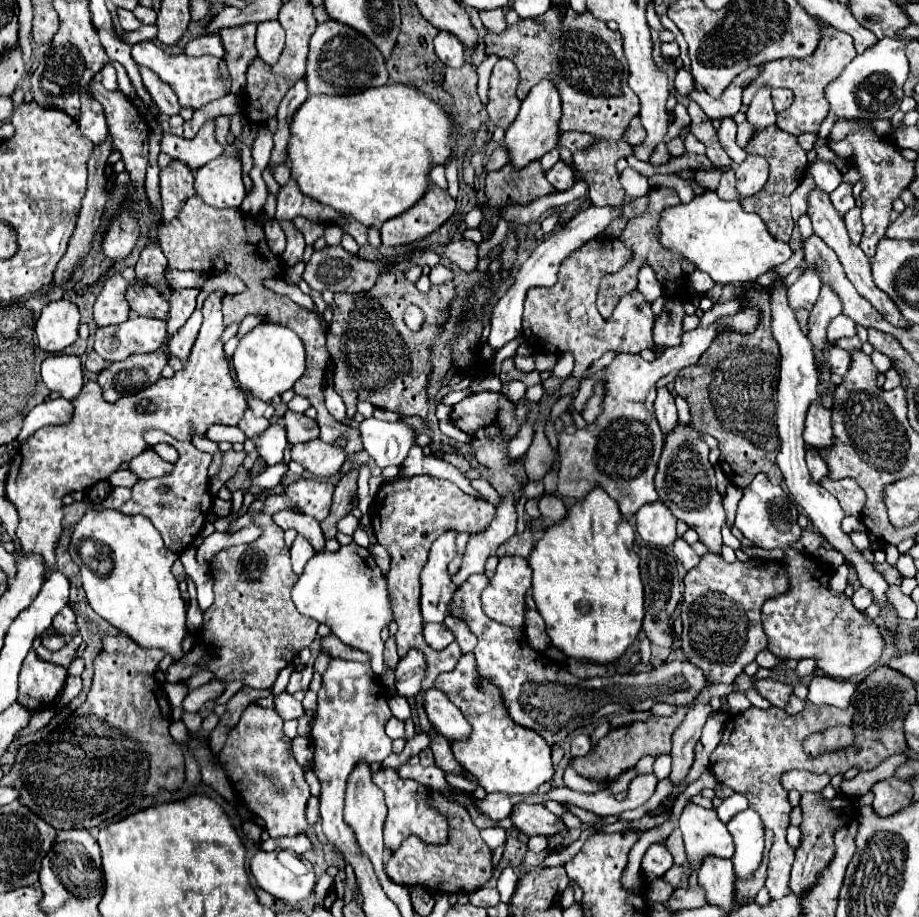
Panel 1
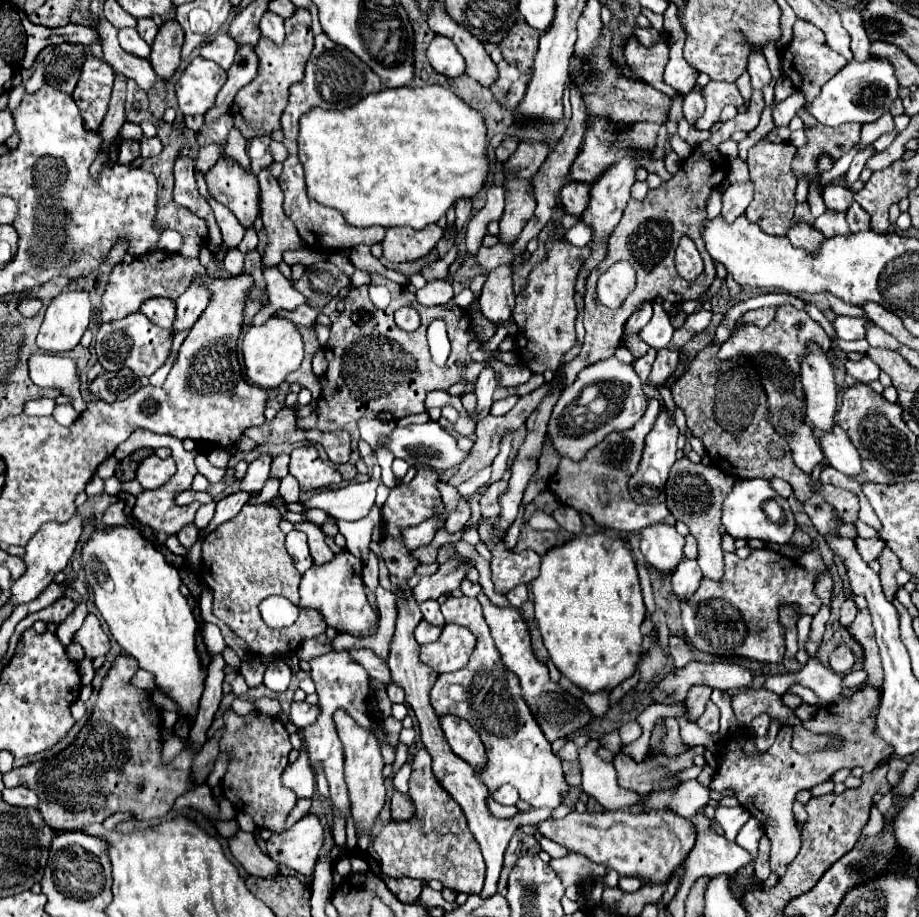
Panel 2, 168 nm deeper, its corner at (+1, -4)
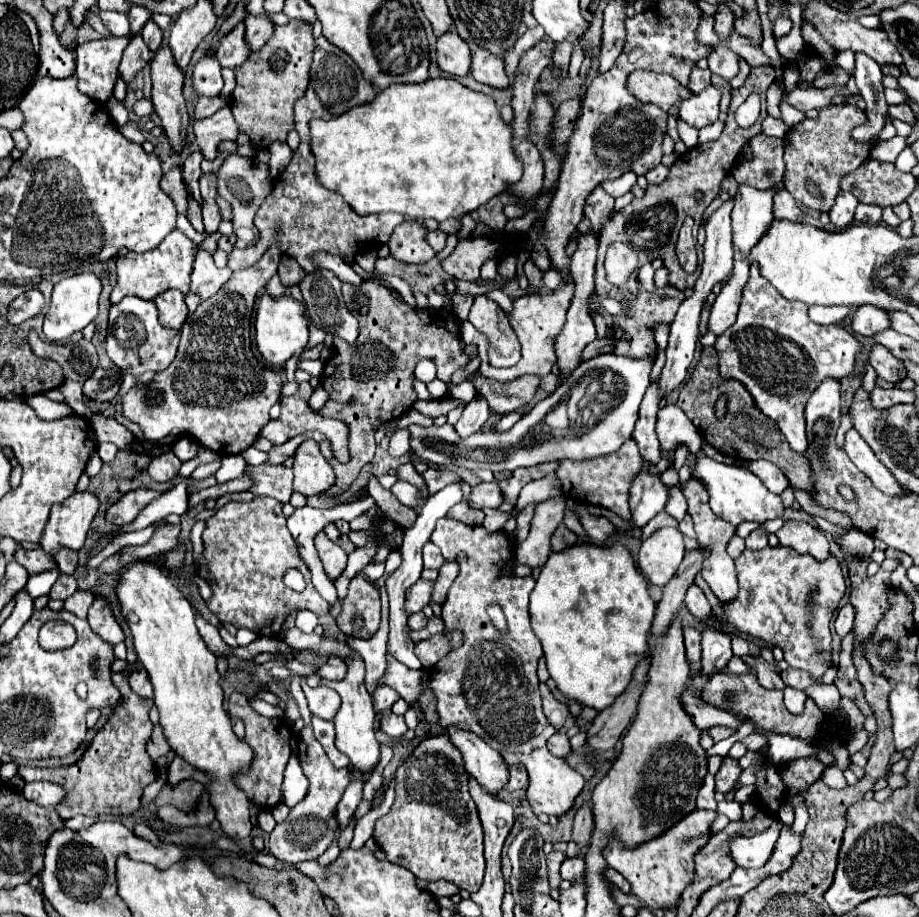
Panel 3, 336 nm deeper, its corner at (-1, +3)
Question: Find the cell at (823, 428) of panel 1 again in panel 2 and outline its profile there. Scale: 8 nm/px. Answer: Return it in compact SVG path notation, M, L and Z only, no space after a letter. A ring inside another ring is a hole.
M835 424L829 432L819 436L819 446L825 454L825 460L843 474L857 474L861 472L861 458L847 438L847 434Z

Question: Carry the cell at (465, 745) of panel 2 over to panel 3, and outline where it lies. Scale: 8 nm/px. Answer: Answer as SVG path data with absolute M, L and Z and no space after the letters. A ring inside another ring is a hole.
M447 729L447 733L463 753L469 775L473 775L487 793L499 795L509 781L509 767L503 757L499 757L499 753L495 753L485 741L479 741L475 733L459 733L459 729Z

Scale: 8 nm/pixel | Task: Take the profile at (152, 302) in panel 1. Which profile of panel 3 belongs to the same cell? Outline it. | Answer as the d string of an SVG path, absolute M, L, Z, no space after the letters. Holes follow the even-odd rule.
M165 291L155 299L155 305L159 309L159 323L163 327L181 329L183 321L189 315L189 309L185 305L185 295L181 291Z

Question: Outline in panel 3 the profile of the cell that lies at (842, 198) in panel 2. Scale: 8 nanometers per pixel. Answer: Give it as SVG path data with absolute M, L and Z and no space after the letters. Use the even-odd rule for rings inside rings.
M839 191L837 199L835 199L835 205L833 209L829 211L829 217L831 217L831 223L835 227L847 227L853 219L855 219L855 209L857 209L859 201L855 201L855 195L851 193L845 193L845 191Z

